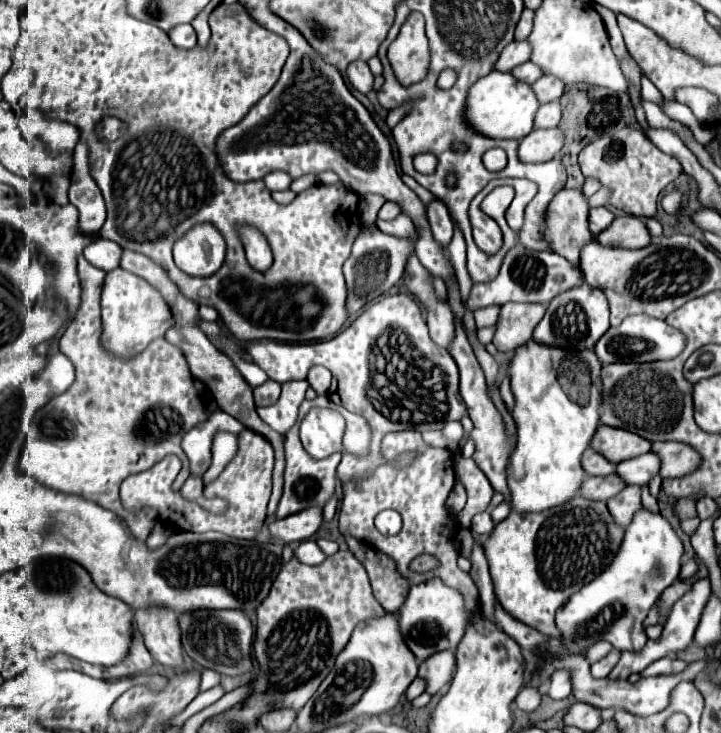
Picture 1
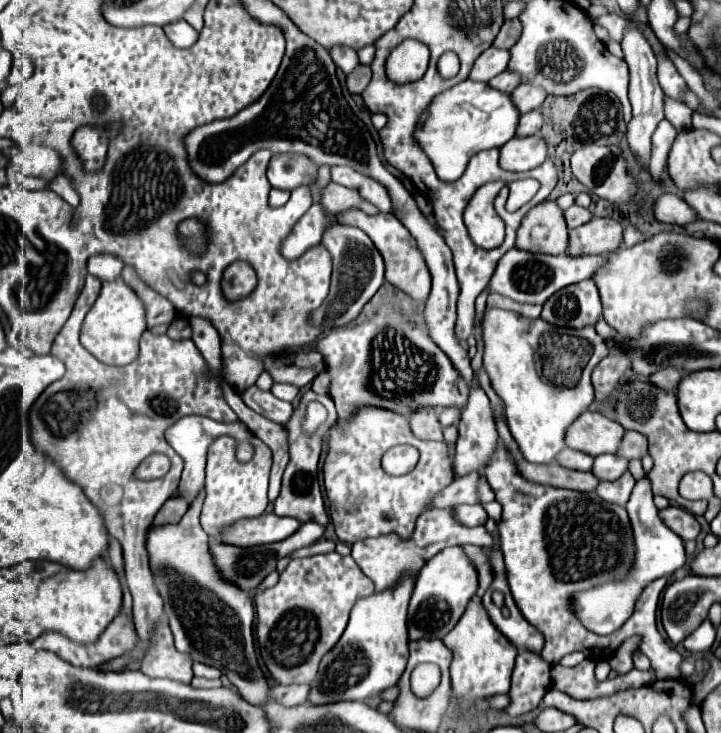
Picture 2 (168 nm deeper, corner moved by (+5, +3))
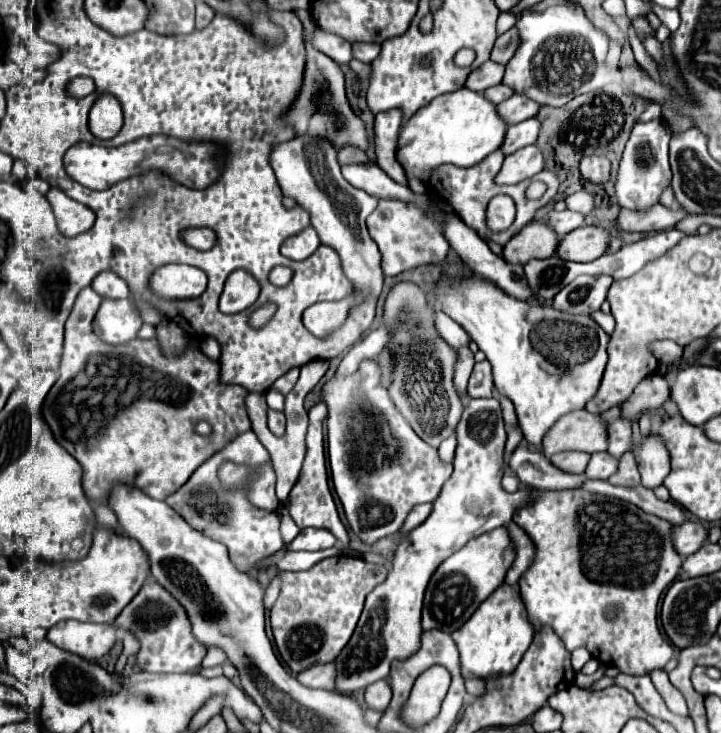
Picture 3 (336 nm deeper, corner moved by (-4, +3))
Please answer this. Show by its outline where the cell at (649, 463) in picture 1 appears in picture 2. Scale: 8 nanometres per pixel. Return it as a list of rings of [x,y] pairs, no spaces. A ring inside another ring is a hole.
[[[604,454],[604,456],[594,458],[592,472],[596,472],[600,480],[618,480],[626,470],[628,470],[628,460],[622,456]]]

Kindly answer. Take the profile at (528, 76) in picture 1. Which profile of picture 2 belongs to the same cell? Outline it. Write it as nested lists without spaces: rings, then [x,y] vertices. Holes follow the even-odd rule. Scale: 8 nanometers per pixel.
[[[504,70],[504,72],[500,72],[498,76],[494,76],[488,84],[492,86],[492,88],[496,88],[496,90],[504,90],[504,92],[512,92],[518,84],[522,82],[522,78],[520,78],[520,74],[518,72],[512,72],[512,70]]]

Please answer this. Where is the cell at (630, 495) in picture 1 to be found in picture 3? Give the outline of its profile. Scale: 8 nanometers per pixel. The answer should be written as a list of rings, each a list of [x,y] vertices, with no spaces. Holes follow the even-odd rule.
[[[625,452],[619,458],[619,468],[609,478],[609,482],[615,484],[615,486],[639,486],[641,484],[639,470],[637,470],[637,462],[635,462],[635,458],[633,458],[631,452]]]

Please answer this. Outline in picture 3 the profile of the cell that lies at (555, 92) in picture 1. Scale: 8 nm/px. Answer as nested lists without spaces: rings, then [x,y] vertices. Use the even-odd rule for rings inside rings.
[[[513,94],[509,100],[497,104],[497,114],[509,126],[513,126],[517,122],[523,122],[527,118],[533,118],[537,114],[537,110],[539,110],[539,104],[521,96],[521,94]]]

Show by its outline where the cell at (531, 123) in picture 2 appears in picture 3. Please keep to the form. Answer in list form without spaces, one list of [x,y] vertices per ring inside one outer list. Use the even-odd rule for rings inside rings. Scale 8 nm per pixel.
[[[529,118],[529,120],[521,122],[521,124],[509,126],[507,132],[505,132],[505,140],[501,144],[501,152],[505,156],[509,156],[509,154],[517,152],[523,146],[535,144],[537,132],[539,132],[539,120],[537,118]]]

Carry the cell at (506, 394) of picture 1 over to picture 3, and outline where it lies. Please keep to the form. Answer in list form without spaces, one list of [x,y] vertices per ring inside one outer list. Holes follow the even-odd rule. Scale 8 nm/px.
[[[517,446],[509,466],[521,484],[537,490],[571,490],[585,480],[585,476],[573,476],[553,468],[547,456],[525,446]]]

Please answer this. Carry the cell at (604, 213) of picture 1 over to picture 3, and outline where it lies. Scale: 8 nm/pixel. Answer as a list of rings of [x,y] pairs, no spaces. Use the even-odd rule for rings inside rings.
[[[551,210],[551,212],[547,214],[547,220],[545,220],[545,222],[547,222],[547,226],[549,226],[551,230],[555,230],[559,236],[563,236],[563,234],[579,228],[579,226],[583,224],[583,220],[585,220],[585,216],[581,216],[581,214],[577,214],[577,212],[569,212],[569,210],[555,212],[555,210]]]

